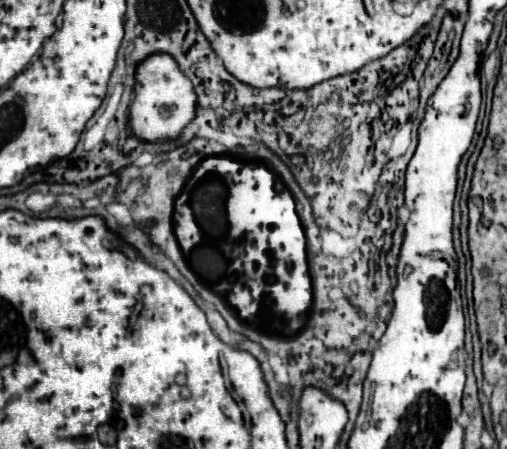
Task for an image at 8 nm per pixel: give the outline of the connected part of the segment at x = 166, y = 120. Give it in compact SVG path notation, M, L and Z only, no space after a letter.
M152 53L136 65L134 99L128 109L128 127L132 137L146 143L178 139L182 129L194 121L196 109L198 109L198 97L196 97L194 85L180 71L172 55Z

